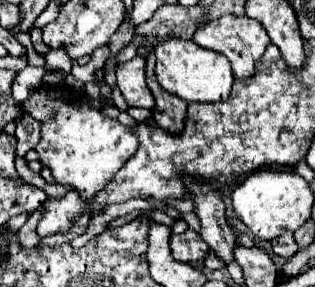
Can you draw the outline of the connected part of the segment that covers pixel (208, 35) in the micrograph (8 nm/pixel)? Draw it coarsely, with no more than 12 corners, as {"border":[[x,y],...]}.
{"border":[[248,16],[210,20],[194,34],[202,48],[224,54],[234,78],[254,74],[270,44]]}

